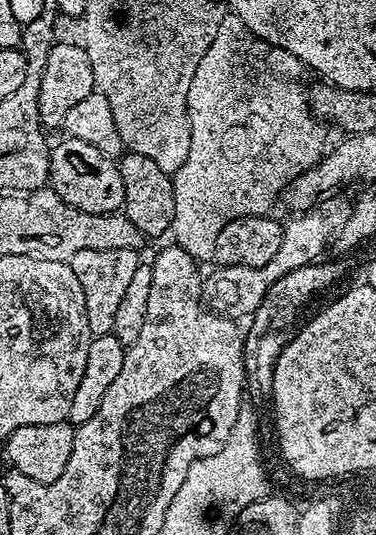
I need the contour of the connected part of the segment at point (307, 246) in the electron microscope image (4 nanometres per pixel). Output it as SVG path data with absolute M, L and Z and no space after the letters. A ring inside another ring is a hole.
M315 208L303 213L299 218L302 218L299 222L289 223L287 221L285 223L280 252L276 252L276 256L272 260L268 260L268 264L264 264L261 268L241 272L218 272L222 274L216 275L215 278L207 277L202 288L205 305L226 318L249 319L256 312L256 308L260 308L268 288L272 288L272 284L276 284L276 280L280 280L280 276L321 259L323 257L322 249L328 246L331 239L335 237L340 225L340 214L338 218L338 214L334 210L322 211L322 208Z

